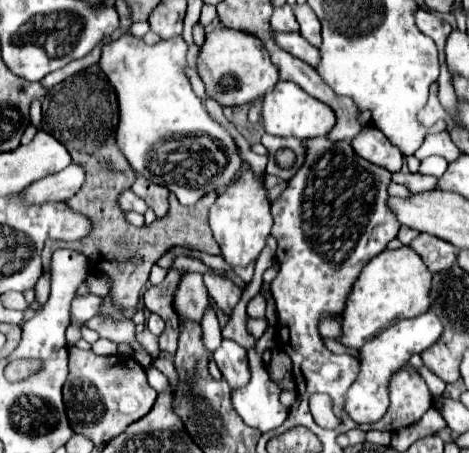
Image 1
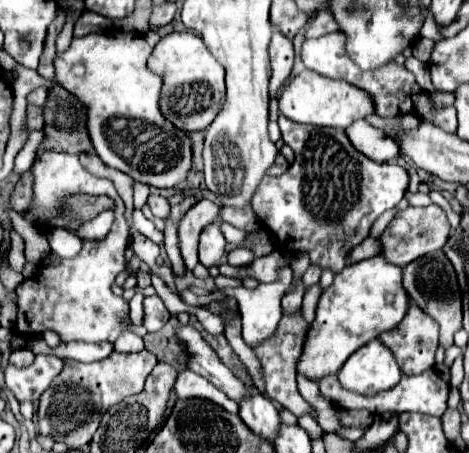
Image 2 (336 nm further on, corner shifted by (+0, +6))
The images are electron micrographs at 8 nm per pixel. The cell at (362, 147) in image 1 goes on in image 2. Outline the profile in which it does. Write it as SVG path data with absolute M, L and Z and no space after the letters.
M365 120L353 122L345 130L345 134L359 152L363 152L367 158L375 162L389 162L399 154L399 146L389 136L385 136L383 130L373 128Z

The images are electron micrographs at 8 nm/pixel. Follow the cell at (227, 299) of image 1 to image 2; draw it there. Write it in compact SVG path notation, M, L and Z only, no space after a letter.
M209 224L199 236L199 262L203 266L217 266L219 260L225 256L225 238L219 230L219 224Z

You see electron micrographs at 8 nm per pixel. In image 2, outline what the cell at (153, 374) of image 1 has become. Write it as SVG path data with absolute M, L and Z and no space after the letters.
M185 370L179 374L179 378L175 382L175 390L177 390L179 398L203 398L203 400L209 400L209 402L221 406L223 410L227 410L231 414L239 412L239 406L233 400L229 400L209 380L203 380L203 376L199 376L191 370Z

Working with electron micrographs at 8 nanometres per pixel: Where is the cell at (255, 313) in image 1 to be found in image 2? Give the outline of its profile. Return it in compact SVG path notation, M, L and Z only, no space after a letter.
M239 246L239 248L233 248L227 252L227 264L231 264L231 266L241 266L241 264L249 264L249 262L253 262L253 252L249 248Z

